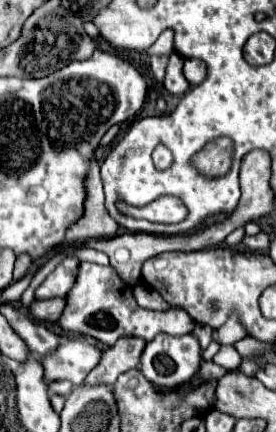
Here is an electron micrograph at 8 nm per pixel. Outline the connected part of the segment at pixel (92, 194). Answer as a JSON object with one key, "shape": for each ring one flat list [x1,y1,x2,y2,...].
{"shape":[[91,160,85,214,81,216,81,222,75,222,67,230,65,242,69,246,83,244,85,240,113,238,117,234,119,226,117,222,113,222,113,218,109,218,103,202,105,202,105,198,103,198,103,186,101,186,101,178,99,178,99,164]]}

